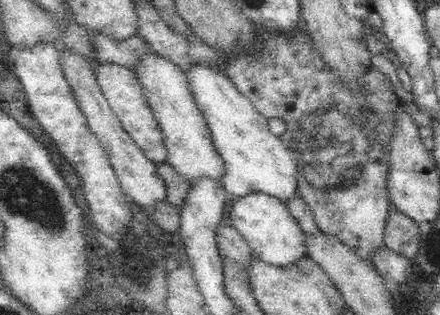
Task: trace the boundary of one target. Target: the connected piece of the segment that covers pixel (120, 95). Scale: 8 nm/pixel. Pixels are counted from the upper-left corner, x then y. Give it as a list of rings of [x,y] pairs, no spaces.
[[[107,63],[107,65],[101,65],[95,71],[95,79],[101,85],[101,91],[105,93],[111,109],[119,117],[123,129],[133,137],[133,141],[141,147],[141,151],[149,159],[153,159],[155,163],[165,163],[167,157],[169,157],[169,151],[163,143],[163,133],[159,129],[159,123],[153,117],[153,111],[147,103],[147,97],[143,95],[143,89],[141,89],[139,79],[135,77],[135,71],[127,69],[127,67],[121,67],[121,65],[115,65],[115,63]]]

